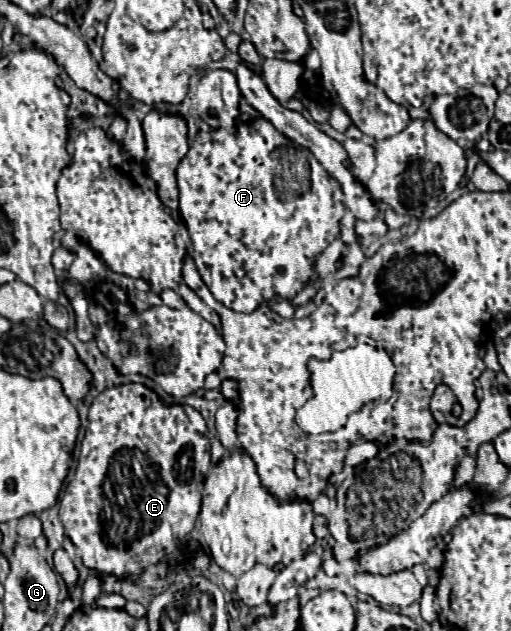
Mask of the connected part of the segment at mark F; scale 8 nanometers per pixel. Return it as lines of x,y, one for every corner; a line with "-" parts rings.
261,116
251,118
251,120
237,120
237,124
231,128
201,132
193,140
185,158
179,162
179,168
175,174
177,174
177,184
179,184
179,210
181,210
181,216
187,224
189,236
191,236
195,268
197,268
203,284
213,294
213,298
217,302
221,302
225,308
229,308
233,312
253,312
259,302
273,298
273,294
279,294
283,300
289,300
293,294
297,294
301,288
305,288
309,282
313,282
317,278
317,274
313,270
317,256
339,236
339,220
345,212
343,192
341,192
341,186
327,176
327,172
323,170
323,166
319,162
313,162
311,158
297,160
295,146
291,142
283,140
267,120
263,120

